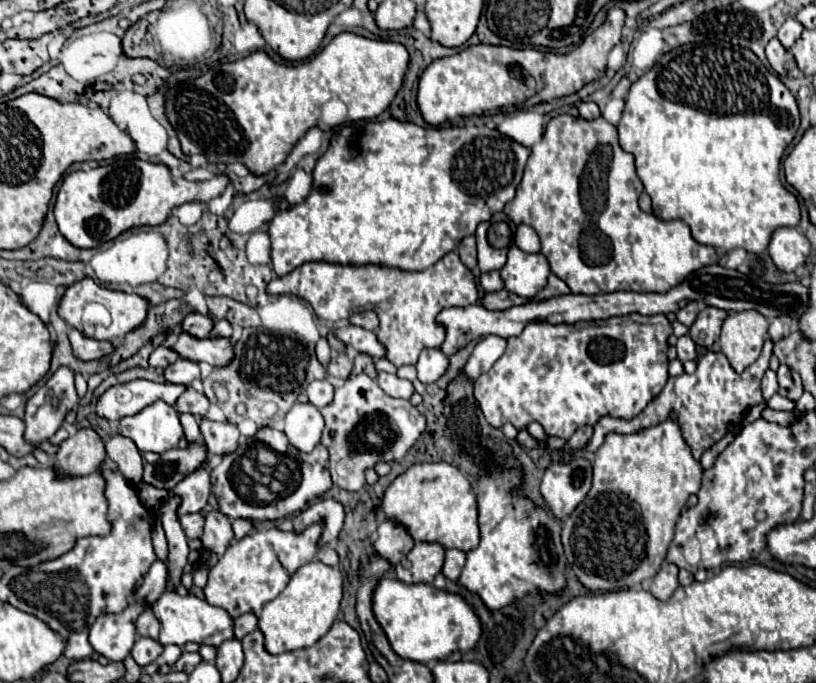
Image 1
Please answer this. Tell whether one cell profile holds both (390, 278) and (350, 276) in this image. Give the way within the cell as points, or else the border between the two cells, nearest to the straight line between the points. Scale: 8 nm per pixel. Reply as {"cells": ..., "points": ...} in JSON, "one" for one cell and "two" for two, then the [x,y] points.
{"cells":"one","points":[[371,275]]}

